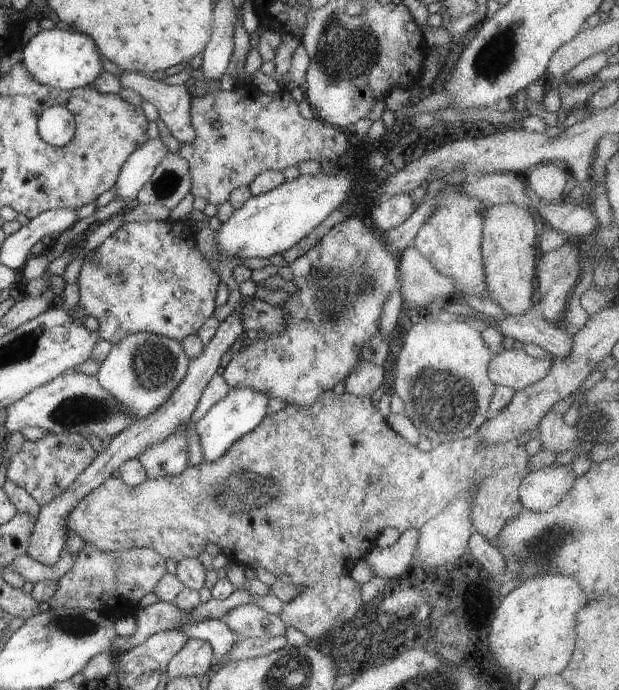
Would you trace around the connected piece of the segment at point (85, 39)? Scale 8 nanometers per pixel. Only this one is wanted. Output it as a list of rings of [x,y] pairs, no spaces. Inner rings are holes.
[[[43,30],[33,36],[21,50],[22,62],[34,80],[62,90],[74,90],[90,87],[102,74],[103,55],[98,52],[94,39],[83,32],[61,30]]]

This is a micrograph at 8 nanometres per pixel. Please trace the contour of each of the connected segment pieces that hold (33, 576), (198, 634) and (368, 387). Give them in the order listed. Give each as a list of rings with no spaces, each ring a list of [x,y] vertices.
[[[64,547],[62,554],[60,554],[60,560],[51,567],[39,563],[36,559],[30,558],[26,554],[16,557],[10,565],[3,567],[2,572],[7,568],[16,570],[16,572],[20,573],[27,581],[34,585],[40,581],[54,582],[58,581],[64,573],[71,570],[77,554],[75,553],[73,556],[70,556],[70,553]]]
[[[218,619],[188,623],[182,625],[180,629],[186,631],[190,638],[202,639],[211,644],[213,666],[218,662],[222,662],[222,660],[226,660],[232,646],[241,639]]]
[[[360,361],[344,379],[345,390],[358,396],[370,395],[382,388],[384,368],[368,361]]]

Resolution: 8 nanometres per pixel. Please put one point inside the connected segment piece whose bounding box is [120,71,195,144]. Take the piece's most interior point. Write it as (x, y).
(173, 103)

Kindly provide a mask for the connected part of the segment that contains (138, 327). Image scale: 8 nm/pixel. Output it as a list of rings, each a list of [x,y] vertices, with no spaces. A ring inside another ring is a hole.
[[[150,221],[145,223],[128,223],[123,224],[108,236],[104,242],[98,245],[93,251],[88,253],[88,259],[84,259],[81,267],[80,276],[77,280],[79,284],[80,300],[78,305],[83,308],[84,317],[94,316],[99,322],[99,335],[102,339],[110,341],[112,344],[121,341],[129,334],[137,332],[149,332],[160,336],[165,336],[177,341],[182,341],[189,334],[196,334],[202,325],[208,320],[216,308],[216,292],[218,292],[218,284],[220,284],[219,274],[212,268],[196,247],[196,234],[192,230],[192,223],[180,221]]]

